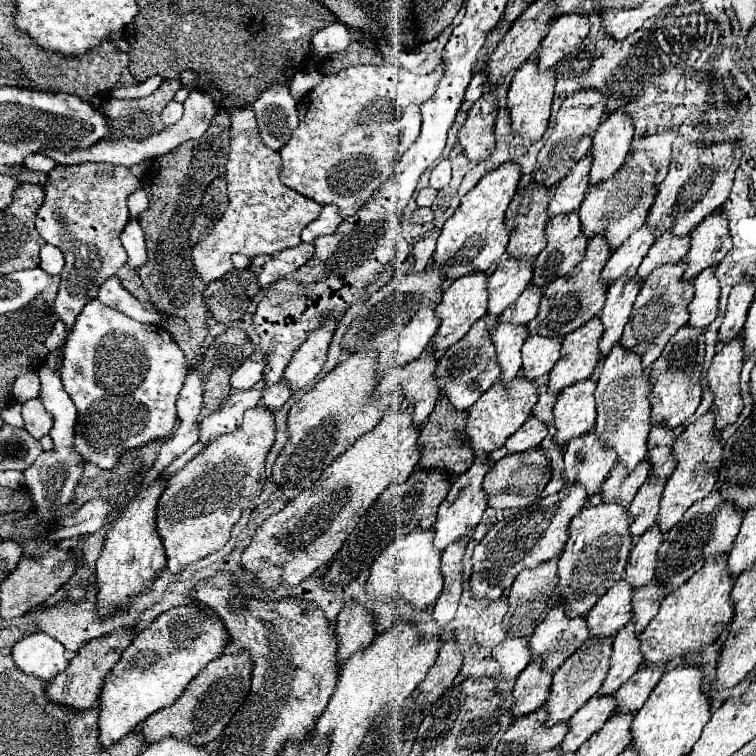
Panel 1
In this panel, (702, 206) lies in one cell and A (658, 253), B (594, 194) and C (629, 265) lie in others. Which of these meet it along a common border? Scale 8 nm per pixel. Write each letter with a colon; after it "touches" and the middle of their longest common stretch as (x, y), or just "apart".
A: touches (673, 232)
B: touches (651, 204)
C: touches (652, 227)

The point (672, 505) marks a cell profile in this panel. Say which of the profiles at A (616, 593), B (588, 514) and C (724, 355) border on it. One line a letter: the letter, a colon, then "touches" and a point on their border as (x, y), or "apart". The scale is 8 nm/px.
A: apart
B: apart
C: touches (715, 418)

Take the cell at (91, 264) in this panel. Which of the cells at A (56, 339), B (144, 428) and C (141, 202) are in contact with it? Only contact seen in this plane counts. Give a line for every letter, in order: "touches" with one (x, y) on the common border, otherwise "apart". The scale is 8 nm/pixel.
A: touches (64, 324)
B: touches (80, 311)
C: touches (127, 202)

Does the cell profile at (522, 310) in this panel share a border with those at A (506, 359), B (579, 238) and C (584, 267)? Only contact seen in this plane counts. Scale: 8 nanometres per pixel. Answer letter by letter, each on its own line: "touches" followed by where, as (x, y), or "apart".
A: touches (512, 323)
B: touches (537, 285)
C: touches (539, 307)

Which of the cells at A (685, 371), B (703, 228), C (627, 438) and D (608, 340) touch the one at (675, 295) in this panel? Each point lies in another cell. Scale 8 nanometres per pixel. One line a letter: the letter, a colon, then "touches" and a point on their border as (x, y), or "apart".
A: touches (667, 342)
B: touches (685, 270)
C: touches (634, 352)
D: touches (631, 310)

